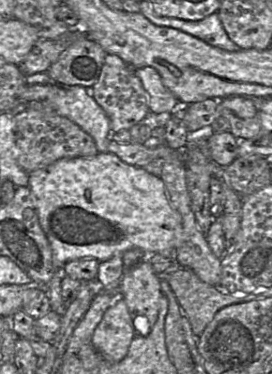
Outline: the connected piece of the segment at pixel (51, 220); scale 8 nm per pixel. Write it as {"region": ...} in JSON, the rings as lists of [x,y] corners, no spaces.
{"region":[[[98,153],[91,157],[60,159],[44,168],[31,172],[29,174],[28,187],[34,195],[39,223],[51,246],[52,258],[57,272],[61,272],[66,262],[74,259],[92,257],[98,261],[105,261],[132,248],[140,248],[147,255],[161,253],[164,256],[173,257],[175,250],[181,245],[182,219],[180,214],[170,204],[164,182],[160,176],[152,175],[136,165],[129,165],[115,154]]]}

